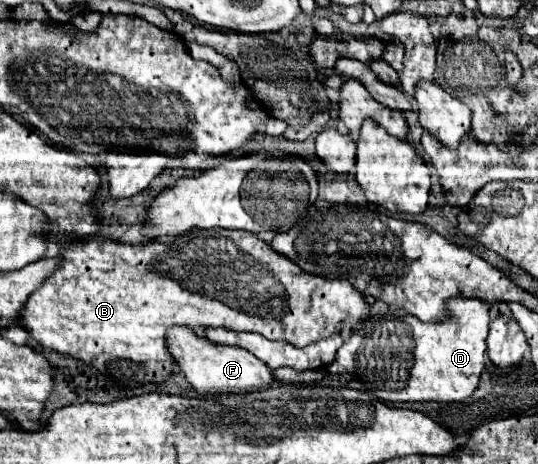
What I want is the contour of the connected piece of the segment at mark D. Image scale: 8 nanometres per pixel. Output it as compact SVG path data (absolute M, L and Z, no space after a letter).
M451 298L449 300L451 316L447 322L421 322L413 318L413 314L405 314L403 310L395 314L375 314L365 318L361 326L353 328L349 340L337 350L335 360L327 366L331 374L355 374L355 378L363 384L363 390L373 398L383 402L457 402L465 400L473 394L479 382L479 374L485 366L485 350L487 350L487 334L489 334L489 306L479 298Z

